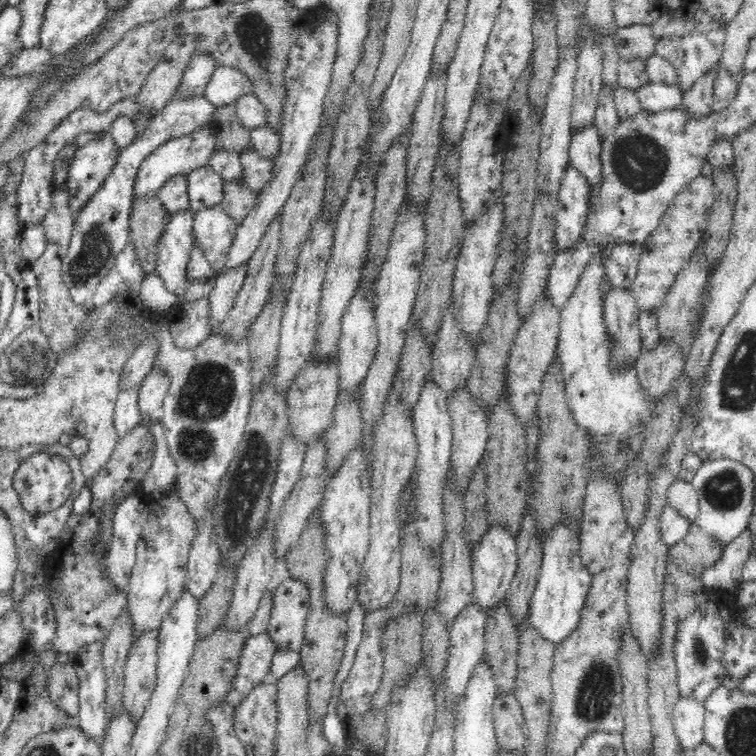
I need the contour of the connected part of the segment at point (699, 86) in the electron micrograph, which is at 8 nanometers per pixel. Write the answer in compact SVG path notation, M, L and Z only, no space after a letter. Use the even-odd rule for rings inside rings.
M710 68L690 90L683 92L683 100L679 109L690 116L710 116L714 98L714 84L716 84L717 70Z

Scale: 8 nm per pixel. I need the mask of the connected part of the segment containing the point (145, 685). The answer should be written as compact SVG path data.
M159 630L136 638L125 664L123 707L136 723L144 715L157 685Z

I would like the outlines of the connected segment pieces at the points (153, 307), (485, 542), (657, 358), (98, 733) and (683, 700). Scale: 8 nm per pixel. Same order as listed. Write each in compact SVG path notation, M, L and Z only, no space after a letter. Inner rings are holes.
M155 272L147 273L139 286L139 297L148 311L170 311L179 307L179 300L172 294Z
M494 523L487 528L477 546L473 548L471 563L474 582L473 600L486 611L486 616L497 604L500 604L502 599L506 598L515 578L518 568L517 544L515 542L516 539L510 530L506 529L504 525Z
M661 338L656 346L645 351L642 350L635 362L636 376L641 387L645 390L645 394L651 398L651 402L657 402L663 395L666 395L672 382L683 376L685 365L682 349L678 348L678 345L674 345L672 341Z
M103 641L91 642L89 645L81 646L75 654L69 655L69 662L76 671L79 683L79 726L88 737L94 739L101 746L107 733L109 721L106 719L106 691L107 678L103 665Z
M680 697L673 709L673 723L683 748L695 749L705 740L706 710L703 701L692 697Z

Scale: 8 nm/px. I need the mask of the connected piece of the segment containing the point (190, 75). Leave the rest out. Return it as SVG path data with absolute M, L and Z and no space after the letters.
M209 54L193 56L185 68L174 99L189 99L203 95L216 67L217 61Z

